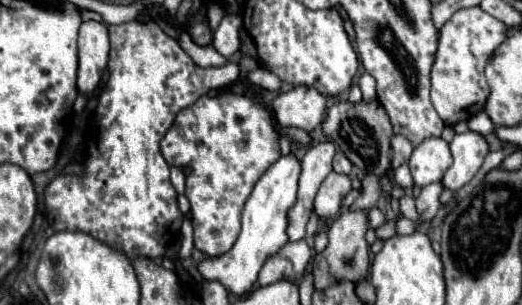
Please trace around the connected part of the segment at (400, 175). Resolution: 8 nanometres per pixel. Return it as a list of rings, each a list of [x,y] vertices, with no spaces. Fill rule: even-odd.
[[[402,164],[402,166],[394,172],[394,180],[396,180],[396,184],[398,184],[400,188],[404,188],[404,190],[414,186],[414,182],[412,182],[412,174],[410,174],[408,164]]]

